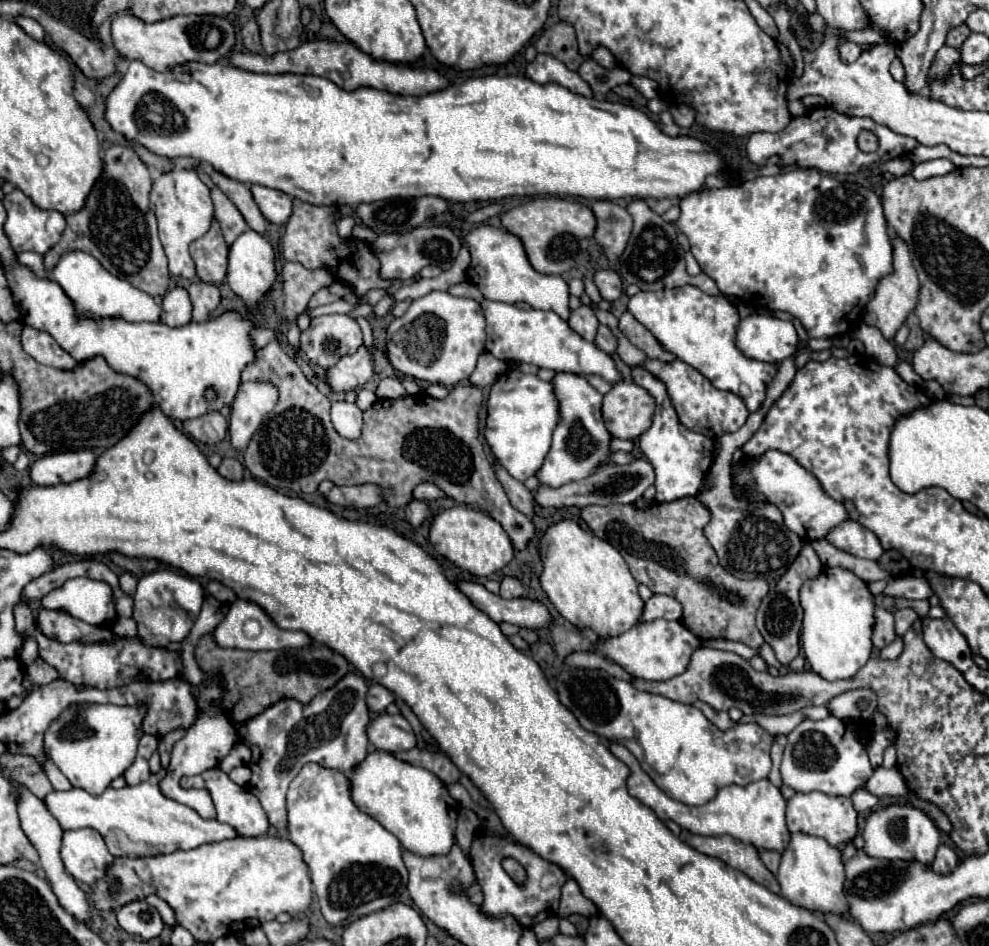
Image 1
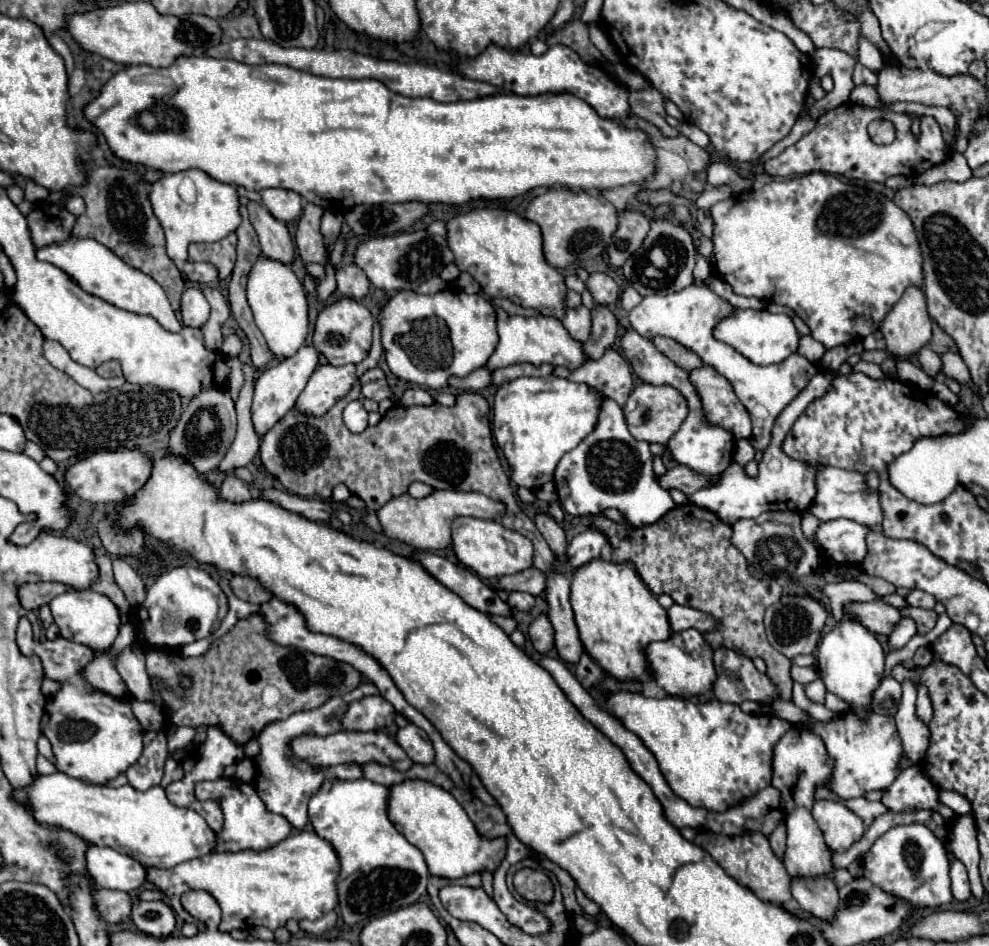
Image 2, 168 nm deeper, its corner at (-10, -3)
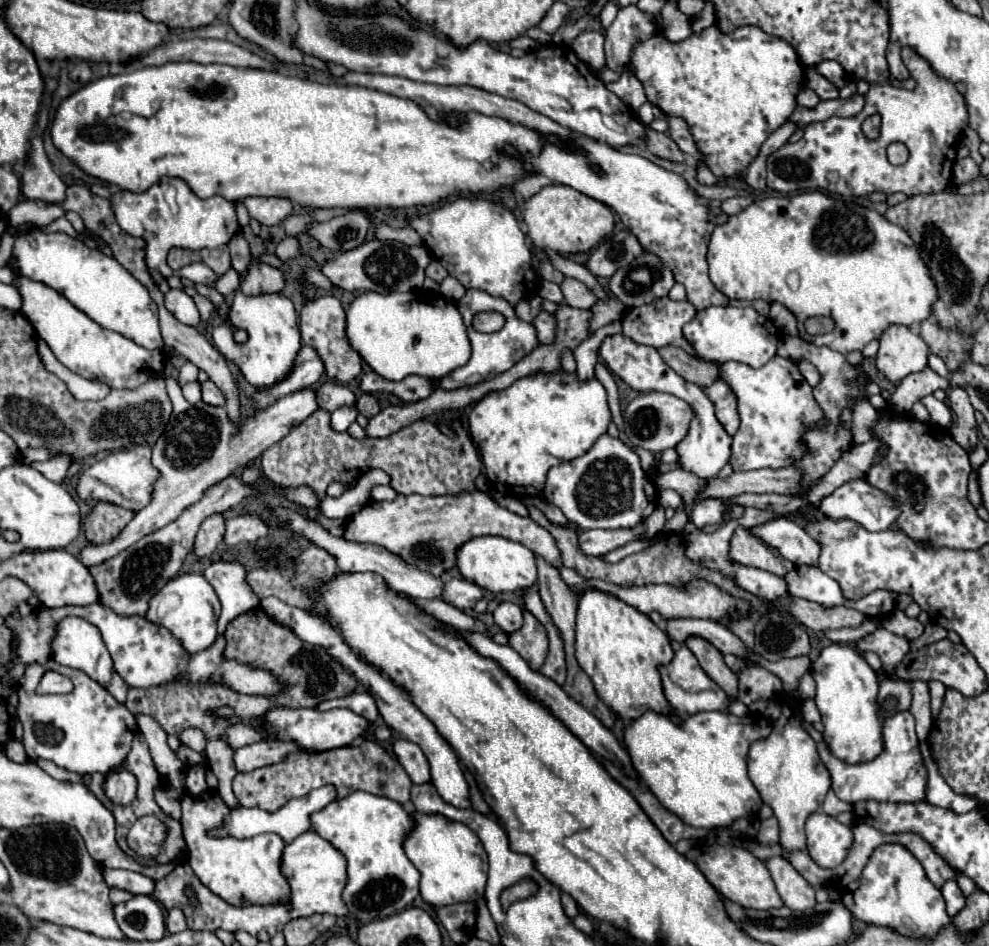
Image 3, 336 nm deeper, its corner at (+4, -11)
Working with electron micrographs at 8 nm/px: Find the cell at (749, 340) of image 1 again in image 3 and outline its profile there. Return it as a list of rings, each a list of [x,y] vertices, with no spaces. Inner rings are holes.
[[[708,307],[696,313],[696,317],[682,329],[686,341],[694,347],[696,357],[706,363],[722,365],[726,361],[746,363],[750,367],[762,367],[776,355],[778,329],[768,317],[762,317],[754,307]]]

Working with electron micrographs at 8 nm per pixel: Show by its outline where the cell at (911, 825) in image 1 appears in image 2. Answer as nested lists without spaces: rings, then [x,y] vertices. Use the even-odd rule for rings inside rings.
[[[920,823],[888,829],[888,833],[880,835],[864,855],[864,877],[916,907],[940,907],[952,901],[948,869],[950,859],[944,841]]]

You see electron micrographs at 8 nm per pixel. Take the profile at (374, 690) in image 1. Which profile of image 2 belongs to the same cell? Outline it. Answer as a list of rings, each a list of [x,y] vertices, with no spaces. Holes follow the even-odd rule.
[[[372,695],[352,703],[342,719],[342,725],[348,731],[374,731],[392,725],[394,715],[396,709],[382,695]]]

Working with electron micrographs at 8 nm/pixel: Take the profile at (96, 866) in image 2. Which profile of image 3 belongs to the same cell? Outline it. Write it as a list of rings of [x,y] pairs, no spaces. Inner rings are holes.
[[[104,869],[104,879],[110,887],[118,887],[118,889],[126,889],[134,895],[144,893],[144,895],[152,895],[154,891],[154,879],[136,873],[136,871],[124,871],[124,869]]]

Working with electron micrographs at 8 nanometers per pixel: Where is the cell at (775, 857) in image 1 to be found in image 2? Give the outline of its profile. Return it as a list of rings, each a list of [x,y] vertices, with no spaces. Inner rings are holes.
[[[780,825],[780,827],[768,837],[768,841],[770,841],[770,847],[772,847],[774,855],[776,855],[778,859],[782,859],[782,857],[784,857],[784,849],[786,849],[786,827]]]

